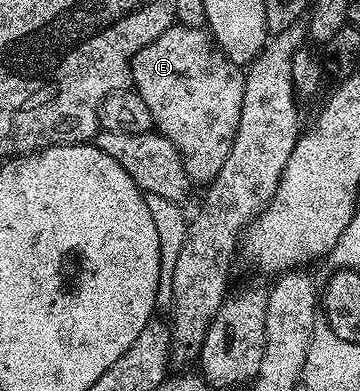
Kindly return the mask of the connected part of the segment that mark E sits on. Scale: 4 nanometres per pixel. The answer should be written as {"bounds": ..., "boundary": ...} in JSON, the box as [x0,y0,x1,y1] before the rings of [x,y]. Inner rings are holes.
{"bounds":[131,23,245,186],"boundary":[[[174,23],[149,46],[145,46],[131,59],[131,84],[134,91],[149,106],[152,125],[173,142],[181,154],[187,175],[196,185],[206,186],[225,166],[229,150],[233,150],[233,138],[237,138],[237,128],[241,122],[241,102],[245,98],[244,69],[233,63],[219,50],[210,31],[206,27],[194,28]]]}

